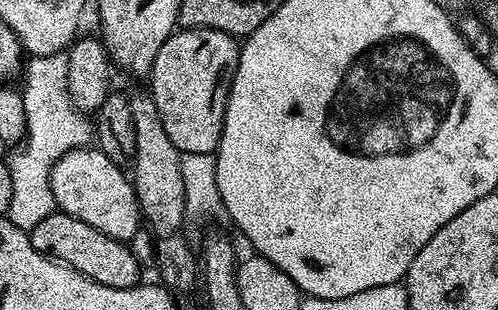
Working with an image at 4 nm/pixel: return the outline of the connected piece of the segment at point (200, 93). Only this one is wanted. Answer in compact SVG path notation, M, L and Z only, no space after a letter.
M179 28L169 36L169 40L165 40L165 44L161 44L161 52L157 52L157 60L153 60L151 65L149 93L157 104L161 124L165 124L165 132L169 140L173 140L180 155L189 153L214 155L218 151L219 141L223 135L227 97L231 91L231 81L237 72L240 49L240 43L232 35L213 28L192 30Z

